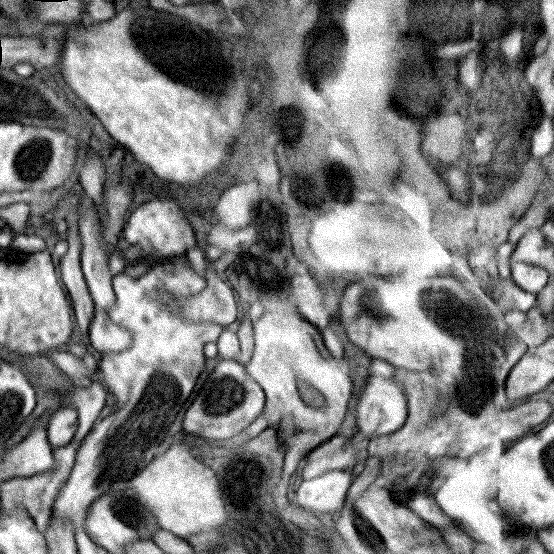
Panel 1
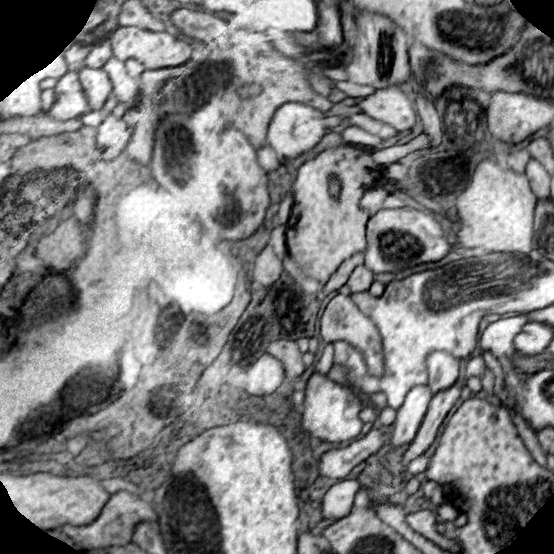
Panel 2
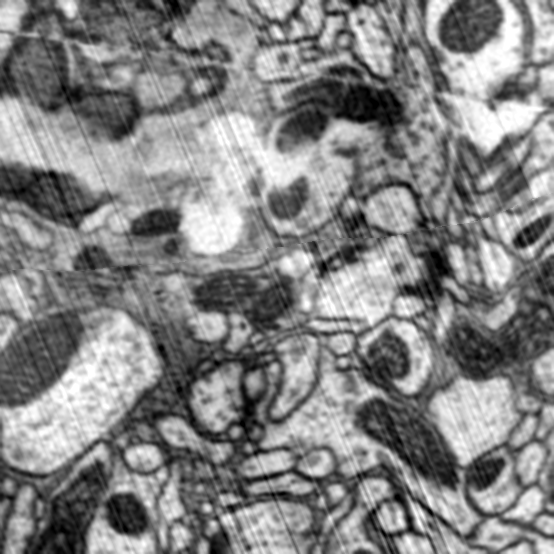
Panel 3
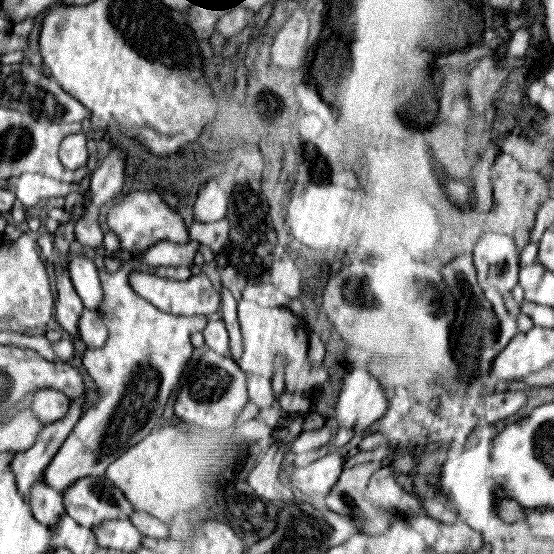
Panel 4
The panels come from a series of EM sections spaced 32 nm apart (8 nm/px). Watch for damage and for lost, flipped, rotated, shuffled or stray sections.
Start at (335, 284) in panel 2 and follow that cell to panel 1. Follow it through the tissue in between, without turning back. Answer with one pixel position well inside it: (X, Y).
(246, 335)

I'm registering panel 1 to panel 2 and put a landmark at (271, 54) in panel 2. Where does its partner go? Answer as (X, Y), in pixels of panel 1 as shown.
(449, 448)

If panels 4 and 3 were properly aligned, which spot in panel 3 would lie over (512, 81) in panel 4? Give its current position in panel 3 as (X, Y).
(99, 20)

